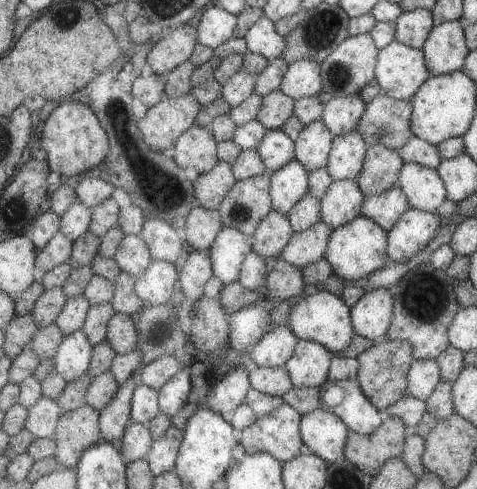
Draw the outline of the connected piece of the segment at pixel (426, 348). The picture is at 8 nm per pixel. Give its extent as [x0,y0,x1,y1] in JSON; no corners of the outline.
[384,259,460,360]

